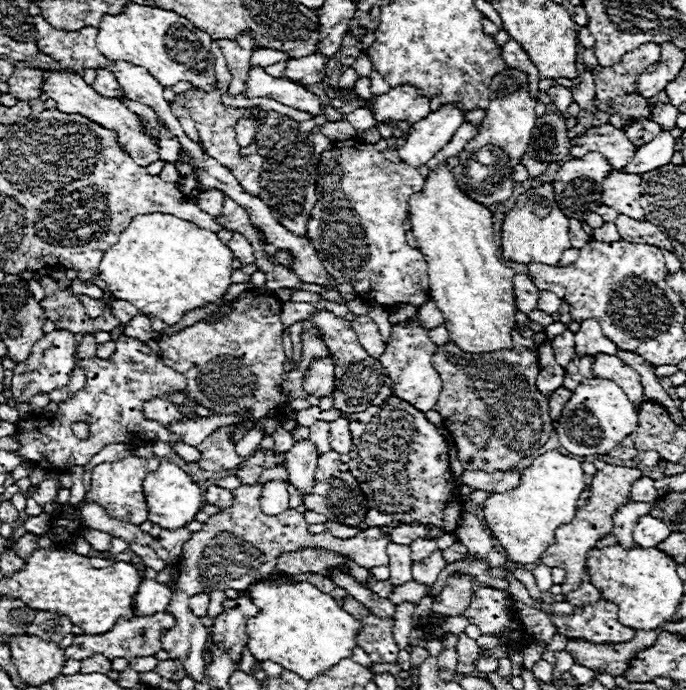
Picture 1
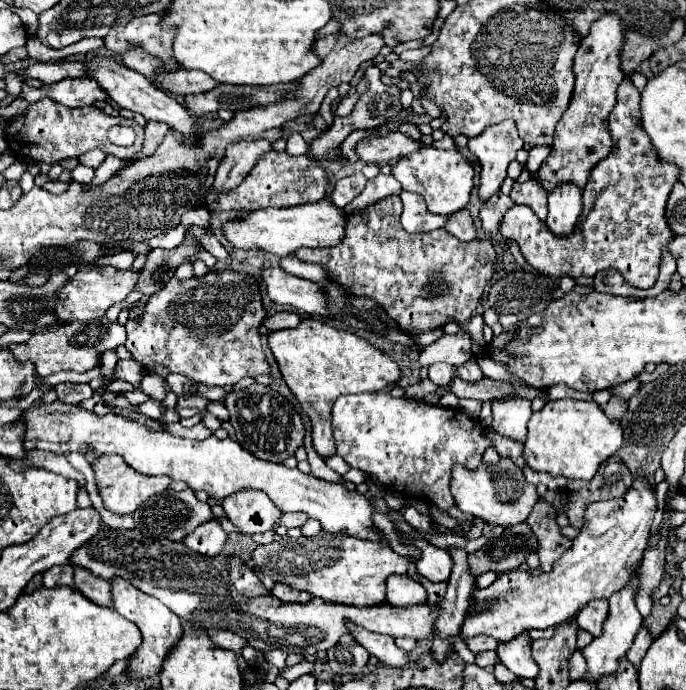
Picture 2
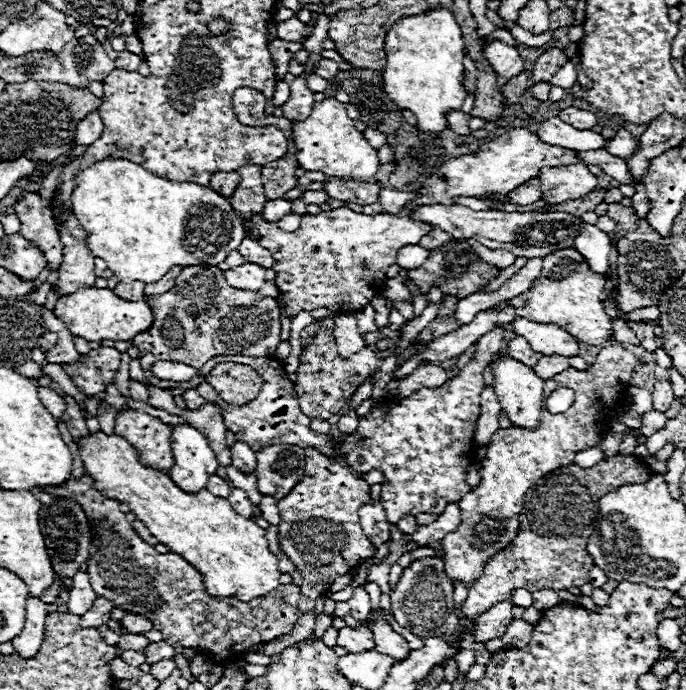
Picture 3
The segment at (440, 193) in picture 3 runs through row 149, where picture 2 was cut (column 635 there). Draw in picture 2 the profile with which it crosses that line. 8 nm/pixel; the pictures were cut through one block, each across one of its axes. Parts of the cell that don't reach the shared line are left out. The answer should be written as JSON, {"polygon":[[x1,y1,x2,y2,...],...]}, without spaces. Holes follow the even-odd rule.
{"polygon":[[636,478,622,498,590,504,584,526,572,540,570,552,554,564,550,574,532,576,530,570,504,572,492,586,472,592,472,608,460,626,460,636,466,640,486,634,508,642,528,628,550,628,572,618,578,608,594,598,610,598,612,592,626,584,630,568,642,558,656,508,654,488,644,478],[482,604,486,606,476,612,474,608]]}

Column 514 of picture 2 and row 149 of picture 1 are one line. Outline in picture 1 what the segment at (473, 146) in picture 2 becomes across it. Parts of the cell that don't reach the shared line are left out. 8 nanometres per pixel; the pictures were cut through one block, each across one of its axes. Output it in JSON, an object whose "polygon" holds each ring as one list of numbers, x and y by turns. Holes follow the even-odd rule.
{"polygon":[[48,68,48,70,44,70,42,92,46,92,46,96,52,98,58,104,60,112,80,114,80,116,84,116,84,118,108,128,108,130,116,130,116,134,120,134,120,146,124,146,124,150,128,150,128,154,132,154,132,158,136,158,136,164,148,166,150,162,158,160,158,148,144,134,138,116,132,114,120,100,100,96,92,86,88,86,82,80,80,74,70,72,70,70,52,70,52,68]]}

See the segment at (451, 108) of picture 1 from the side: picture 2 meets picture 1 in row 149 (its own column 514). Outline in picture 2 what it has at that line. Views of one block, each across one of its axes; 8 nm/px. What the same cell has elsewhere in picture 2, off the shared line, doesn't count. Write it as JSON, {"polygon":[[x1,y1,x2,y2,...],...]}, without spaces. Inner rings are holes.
{"polygon":[[510,398,510,400,496,400,492,406,492,430,524,444,526,442,526,424,532,416,530,400,524,398]]}

